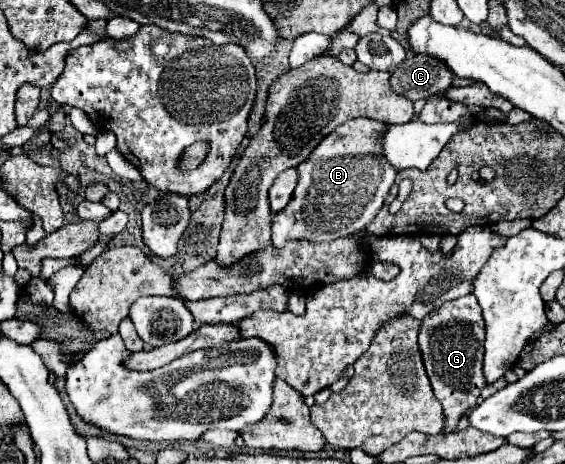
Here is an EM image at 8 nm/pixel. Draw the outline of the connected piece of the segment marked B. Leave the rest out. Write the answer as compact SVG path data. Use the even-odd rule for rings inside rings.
M350 119L332 131L328 139L322 139L308 163L300 163L300 183L290 203L272 221L272 245L276 249L294 239L322 243L346 237L364 229L376 217L396 179L392 167L384 163L380 147L376 147L376 131L380 127L384 123L374 119Z

